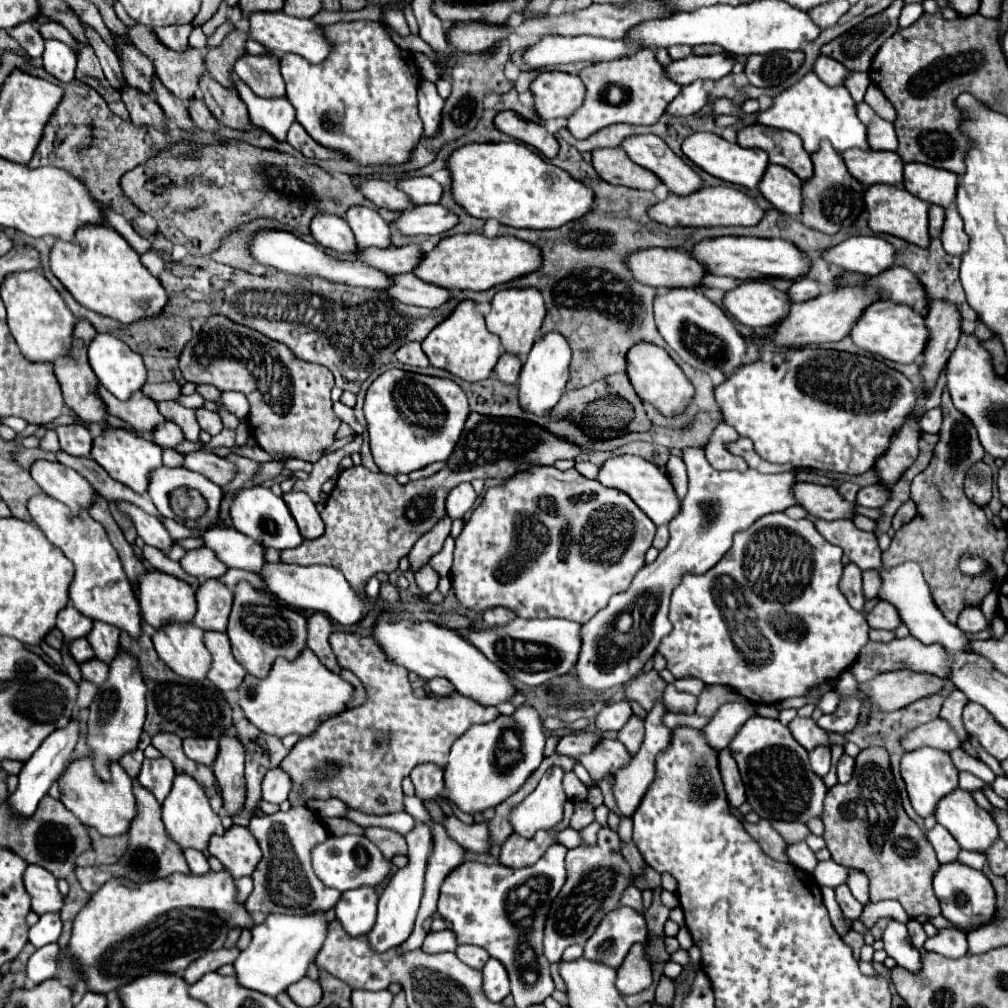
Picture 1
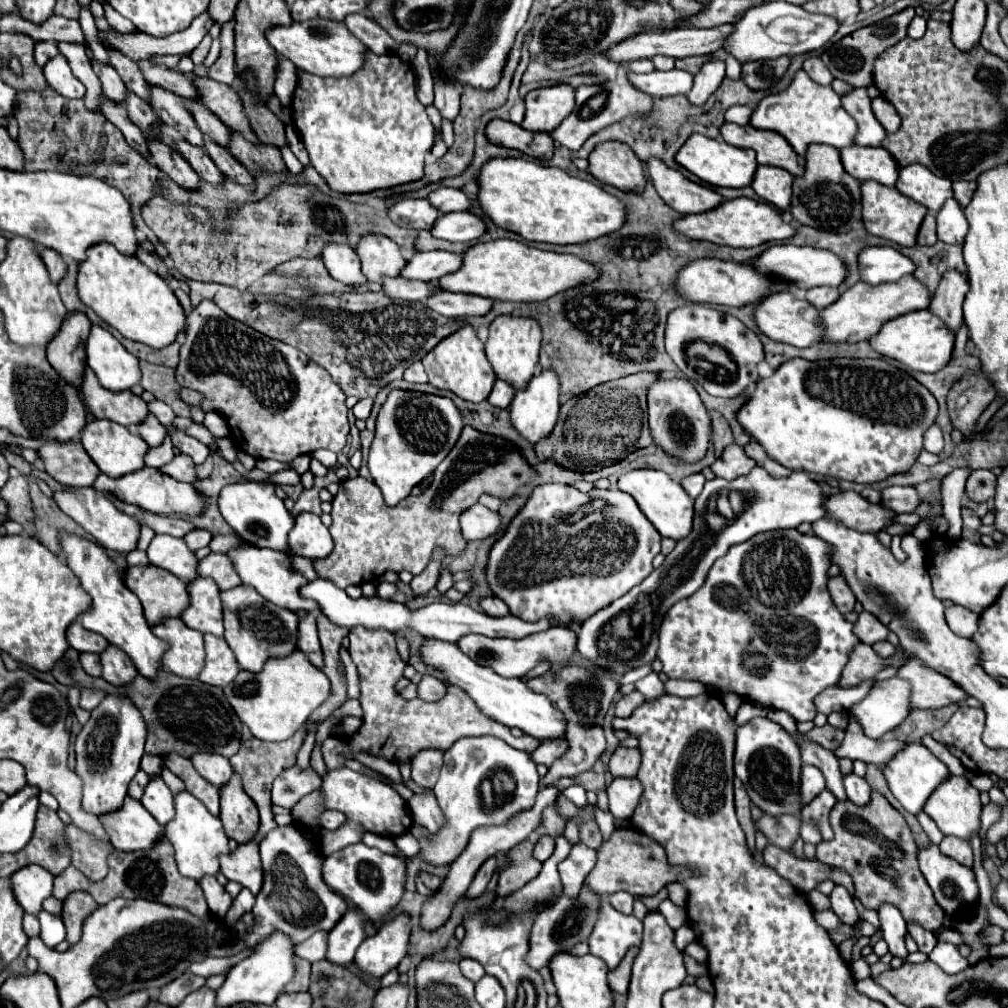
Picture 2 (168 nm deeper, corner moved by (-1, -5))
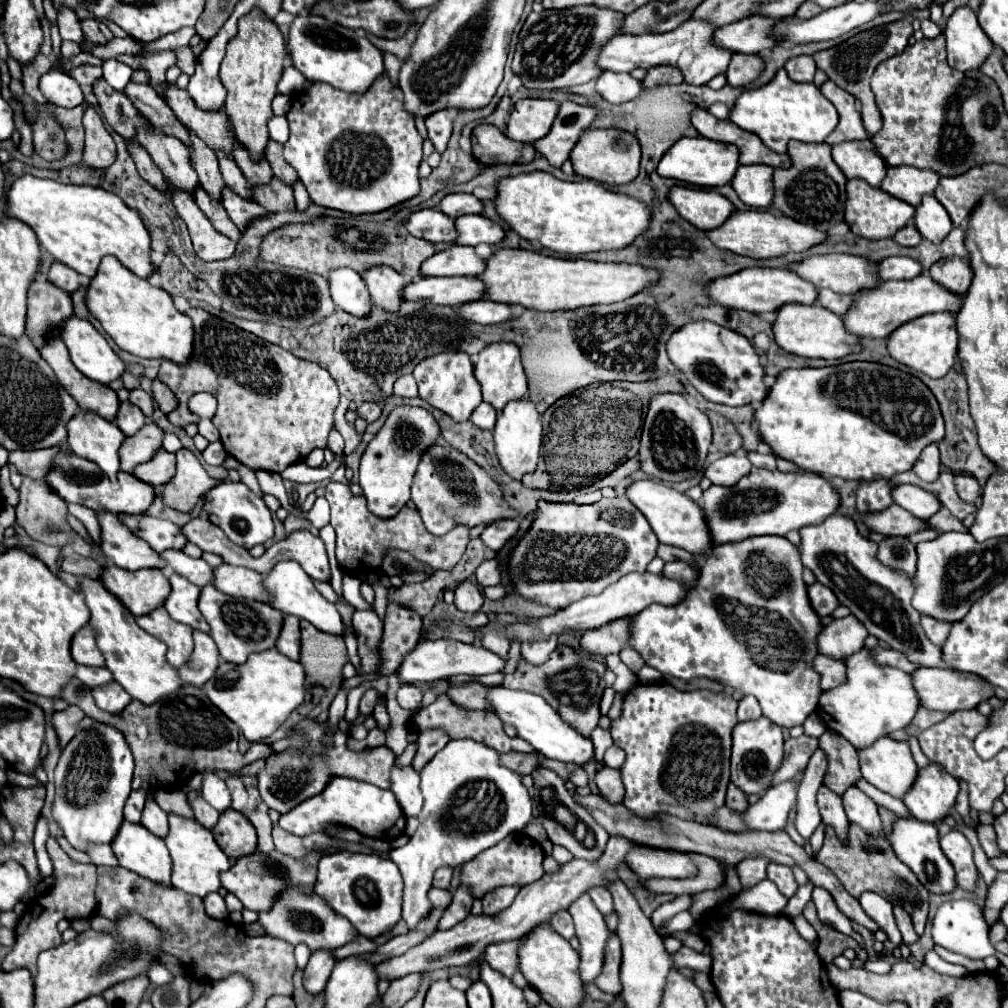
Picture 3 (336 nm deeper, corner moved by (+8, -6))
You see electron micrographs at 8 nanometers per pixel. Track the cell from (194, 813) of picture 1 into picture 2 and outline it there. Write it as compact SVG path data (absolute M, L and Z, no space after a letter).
M179 791L175 795L175 817L165 825L165 835L175 847L175 861L179 867L179 873L185 877L191 877L195 881L201 879L201 875L217 875L219 871L219 853L229 853L229 839L223 831L221 819L213 817L207 807L193 797L189 791Z

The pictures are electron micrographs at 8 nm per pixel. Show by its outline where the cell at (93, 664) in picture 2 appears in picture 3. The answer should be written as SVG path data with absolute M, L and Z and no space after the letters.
M78 666L76 678L82 680L88 688L96 688L96 686L104 686L104 684L112 682L112 672L108 672L108 668L88 668L88 666Z

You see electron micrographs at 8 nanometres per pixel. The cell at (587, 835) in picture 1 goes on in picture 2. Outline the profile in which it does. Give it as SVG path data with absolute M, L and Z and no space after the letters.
M575 843L569 857L565 859L565 863L559 865L563 893L577 895L577 891L581 889L585 877L595 867L595 863L597 863L597 851L583 843Z

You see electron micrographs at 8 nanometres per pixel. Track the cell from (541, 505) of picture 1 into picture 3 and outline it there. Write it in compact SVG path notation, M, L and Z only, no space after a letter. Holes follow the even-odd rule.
M616 496L612 500L602 498L598 504L578 506L578 504L550 504L540 502L540 512L532 524L532 528L526 532L526 536L520 540L516 550L510 558L510 576L520 596L546 604L550 608L564 608L576 600L582 600L592 594L600 594L608 584L620 580L620 576L626 576L628 572L646 572L646 566L656 558L658 540L652 532L648 520L644 514L622 496ZM592 546L592 576L590 576L590 552Z

